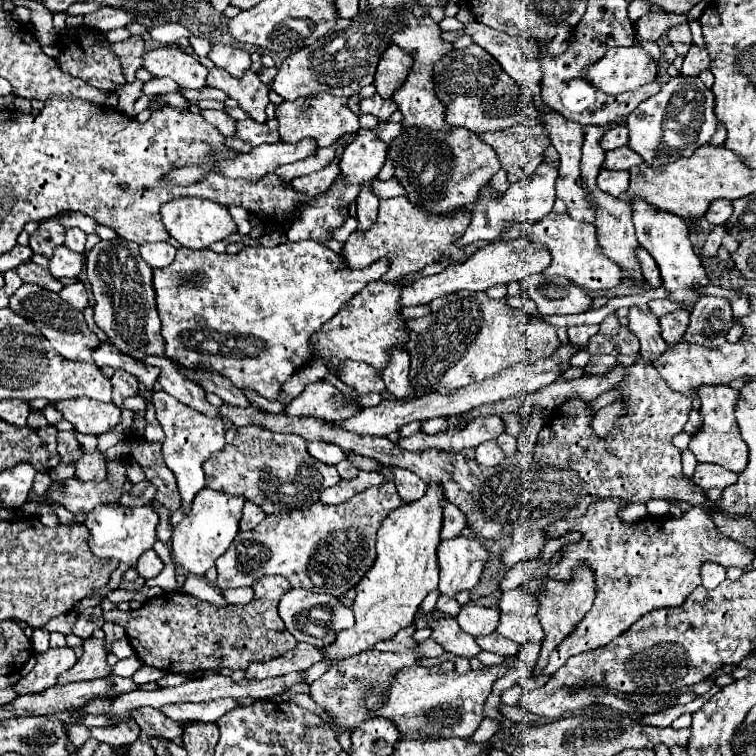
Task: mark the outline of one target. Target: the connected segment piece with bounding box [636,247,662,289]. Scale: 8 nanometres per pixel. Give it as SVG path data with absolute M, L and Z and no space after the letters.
M638 247L638 261L640 261L640 265L642 265L642 275L644 275L644 279L650 283L650 287L652 289L658 289L658 287L662 287L662 281L660 281L660 273L658 273L658 269L656 269L656 261L642 249L642 247Z

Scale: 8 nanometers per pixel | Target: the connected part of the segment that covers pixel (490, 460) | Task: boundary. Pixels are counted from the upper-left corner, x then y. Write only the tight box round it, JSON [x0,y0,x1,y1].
[476,439,504,467]

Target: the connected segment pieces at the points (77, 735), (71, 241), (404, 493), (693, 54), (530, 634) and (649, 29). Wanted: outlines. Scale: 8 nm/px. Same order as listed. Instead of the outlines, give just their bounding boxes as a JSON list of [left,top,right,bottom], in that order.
[[68,725,90,747],[64,227,86,253],[390,469,426,501],[682,43,710,75],[496,613,544,645],[636,11,686,41]]

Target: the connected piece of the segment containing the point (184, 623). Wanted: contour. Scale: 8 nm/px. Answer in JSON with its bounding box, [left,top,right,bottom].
[104,575,298,673]

